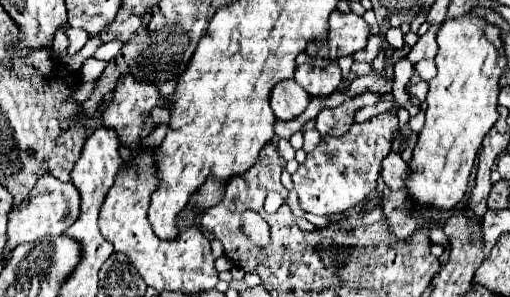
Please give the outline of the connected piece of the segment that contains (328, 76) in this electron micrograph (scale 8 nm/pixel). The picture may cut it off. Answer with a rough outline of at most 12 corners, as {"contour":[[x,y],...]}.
{"contour":[[338,61],[296,67],[294,81],[312,97],[330,95],[340,83]]}

